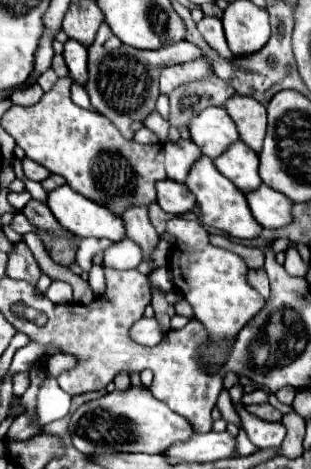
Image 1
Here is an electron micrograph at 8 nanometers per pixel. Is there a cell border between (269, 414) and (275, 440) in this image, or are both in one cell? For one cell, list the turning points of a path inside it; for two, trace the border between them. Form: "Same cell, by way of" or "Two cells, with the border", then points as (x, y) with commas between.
Two cells, with the border (245, 406), (245, 409), (247, 409), (248, 412), (251, 412), (251, 415), (255, 415), (255, 417), (258, 417), (263, 421), (281, 422)

